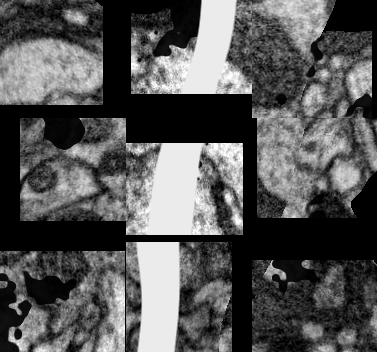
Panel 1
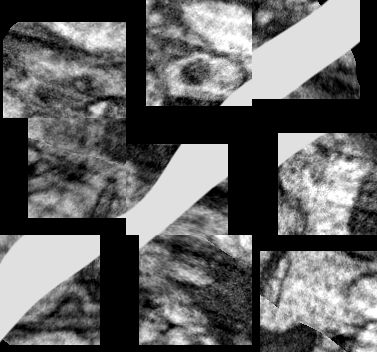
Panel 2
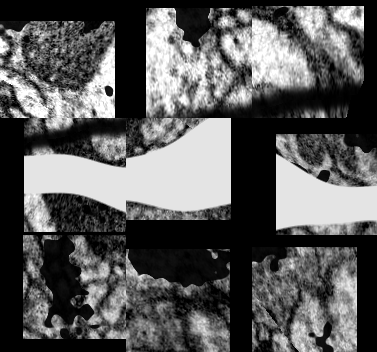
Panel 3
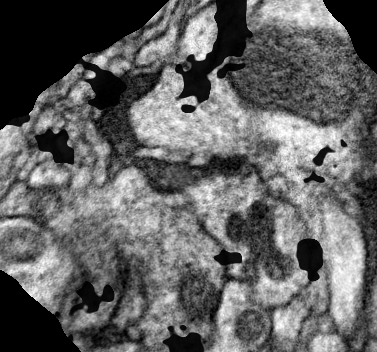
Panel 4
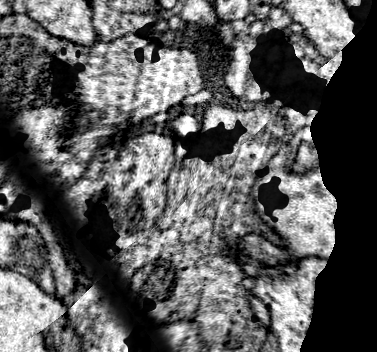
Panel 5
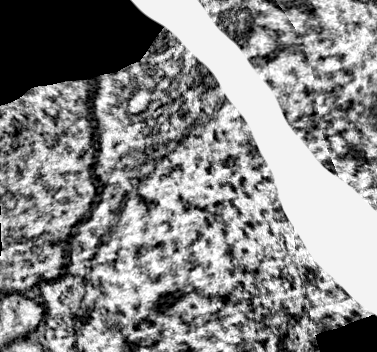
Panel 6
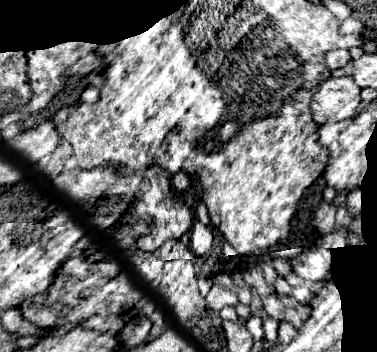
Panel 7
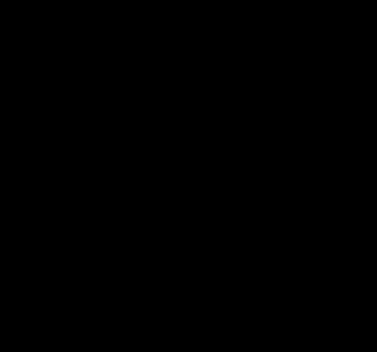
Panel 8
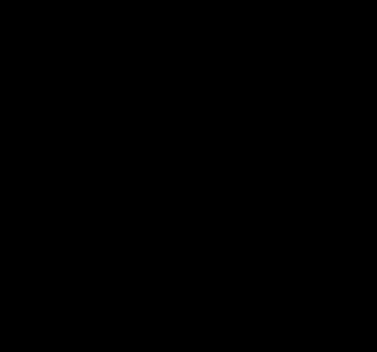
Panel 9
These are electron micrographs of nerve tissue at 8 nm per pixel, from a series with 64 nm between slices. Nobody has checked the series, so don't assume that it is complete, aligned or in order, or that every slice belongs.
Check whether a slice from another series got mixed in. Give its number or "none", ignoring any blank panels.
6

